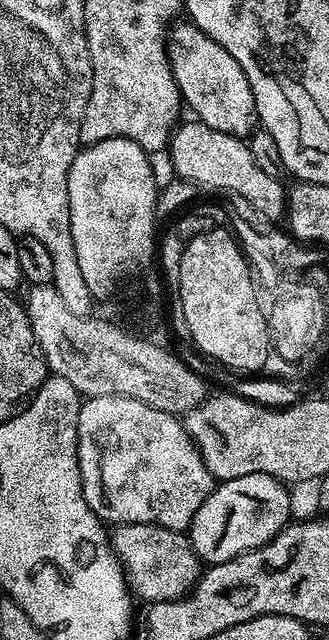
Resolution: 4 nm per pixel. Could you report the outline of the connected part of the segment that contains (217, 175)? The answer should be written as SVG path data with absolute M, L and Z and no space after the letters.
M189 119L189 122L178 124L174 128L173 136L169 139L167 150L174 161L174 171L176 176L182 181L192 181L194 185L205 189L218 189L221 193L234 193L237 197L242 197L255 212L267 220L269 223L277 223L277 220L284 218L287 213L287 189L282 178L267 175L253 160L248 144L242 138L232 137L223 131L215 131L207 127L203 122L196 119Z

